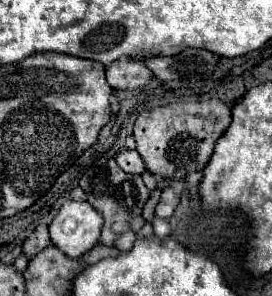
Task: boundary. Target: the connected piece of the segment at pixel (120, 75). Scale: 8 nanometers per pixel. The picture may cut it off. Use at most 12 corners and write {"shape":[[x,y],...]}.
{"shape":[[120,57],[106,67],[112,89],[138,89],[152,73],[144,59]]}

